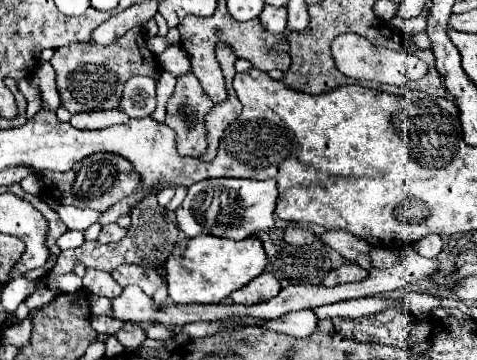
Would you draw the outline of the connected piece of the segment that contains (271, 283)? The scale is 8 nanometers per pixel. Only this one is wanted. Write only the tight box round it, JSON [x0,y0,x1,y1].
[231,272,281,306]

